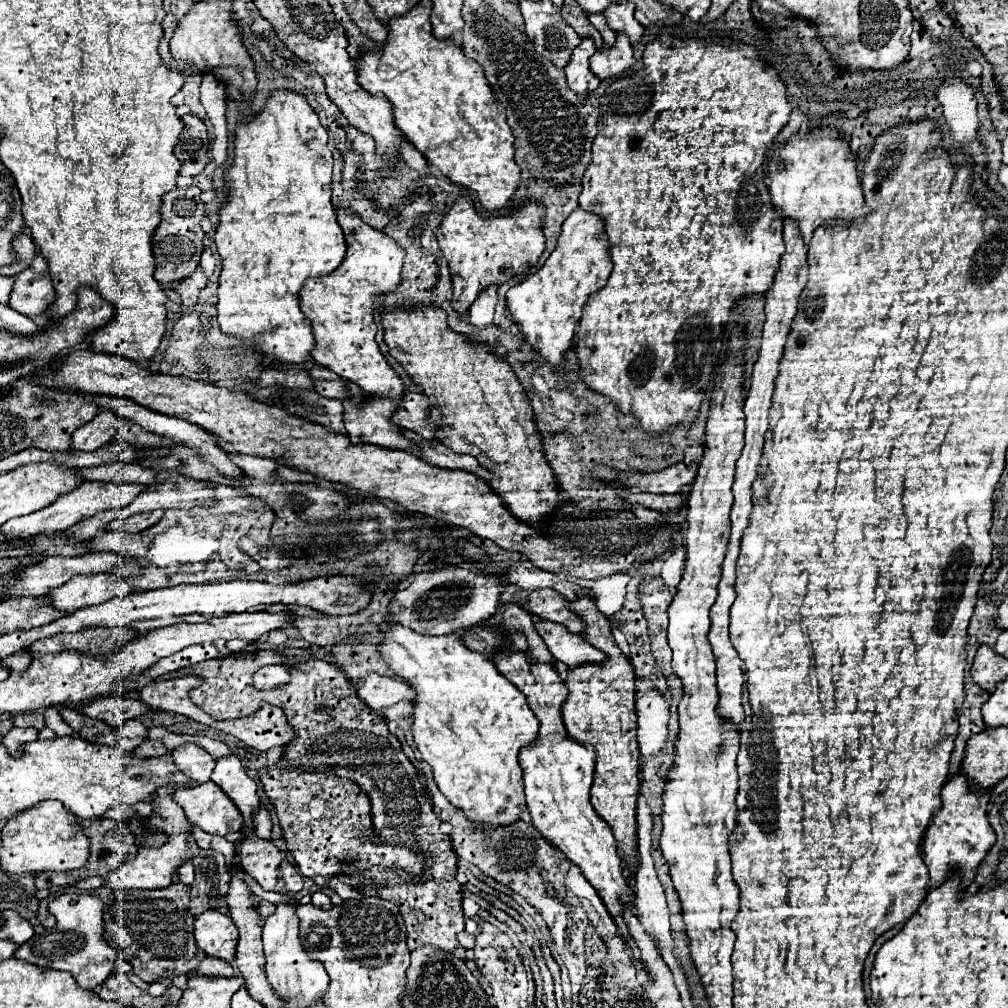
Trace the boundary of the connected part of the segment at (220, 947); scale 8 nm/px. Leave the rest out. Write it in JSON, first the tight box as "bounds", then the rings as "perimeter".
{"bounds":[194,910,238,964],"perimeter":[[[208,910],[196,916],[194,922],[196,946],[208,956],[232,964],[236,960],[238,930],[230,916],[220,914],[218,910]]]}

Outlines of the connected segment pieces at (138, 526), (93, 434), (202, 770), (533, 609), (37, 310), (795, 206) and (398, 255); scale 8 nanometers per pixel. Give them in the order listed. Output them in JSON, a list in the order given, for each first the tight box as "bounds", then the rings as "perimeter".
[{"bounds":[108,510,164,532],"perimeter":[[[156,510],[156,512],[146,512],[146,514],[136,514],[132,518],[126,518],[126,520],[118,520],[118,522],[112,522],[108,526],[108,530],[128,530],[128,532],[140,532],[140,530],[146,530],[148,526],[154,526],[160,518],[162,518],[164,512]]]},{"bounds":[70,410,118,452],"perimeter":[[[104,410],[102,414],[98,414],[94,420],[80,426],[72,434],[72,448],[70,450],[94,452],[94,450],[104,446],[106,442],[110,442],[110,438],[114,438],[118,434],[116,428],[118,426],[116,426],[114,414],[110,410]]]},{"bounds":[172,744,214,784],"perimeter":[[[182,744],[172,752],[174,764],[178,770],[192,779],[194,782],[201,784],[210,780],[210,774],[214,770],[214,758],[200,746],[196,744]]]},{"bounds":[526,588,584,634],"perimeter":[[[552,588],[534,590],[528,596],[526,610],[536,618],[564,624],[564,626],[568,626],[568,630],[572,630],[576,634],[584,632],[584,620],[578,614],[574,614],[572,610],[568,610],[568,600]]]},{"bounds":[8,254,54,318],"perimeter":[[[36,254],[30,268],[20,272],[14,280],[14,288],[8,306],[28,318],[44,314],[48,304],[54,302],[54,288],[50,282],[46,260]]]},{"bounds":[768,130,862,244],"perimeter":[[[816,130],[806,136],[792,136],[768,164],[770,198],[776,212],[786,220],[794,220],[804,244],[810,244],[812,232],[828,220],[852,222],[862,218],[862,184],[858,178],[854,154],[850,146],[834,130]]]},{"bounds":[300,210,420,452],"perimeter":[[[336,210],[338,224],[344,230],[346,238],[346,258],[328,278],[304,282],[300,290],[302,312],[312,322],[312,332],[316,346],[312,358],[318,366],[330,368],[342,380],[354,382],[362,390],[362,400],[354,402],[352,398],[342,400],[344,404],[344,424],[350,440],[370,442],[382,448],[420,452],[414,440],[408,440],[404,432],[392,422],[394,412],[398,410],[404,398],[404,382],[394,372],[394,368],[382,356],[376,344],[376,326],[374,310],[380,296],[396,292],[402,280],[402,258],[404,250],[392,242],[386,234],[370,228],[356,214],[348,210]]]}]

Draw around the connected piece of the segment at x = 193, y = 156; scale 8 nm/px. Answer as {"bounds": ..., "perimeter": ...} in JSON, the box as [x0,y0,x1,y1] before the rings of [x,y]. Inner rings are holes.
{"bounds":[176,114,210,176],"perimeter":[[[194,114],[182,116],[182,124],[184,130],[180,136],[180,146],[176,146],[176,156],[184,162],[180,174],[196,176],[208,164],[210,140],[208,140],[206,124]]]}

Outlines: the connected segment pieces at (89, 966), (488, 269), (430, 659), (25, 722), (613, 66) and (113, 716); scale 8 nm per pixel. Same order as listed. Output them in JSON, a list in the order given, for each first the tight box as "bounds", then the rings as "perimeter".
[{"bounds":[14,894,118,990],"perimeter":[[[64,894],[50,901],[48,909],[57,920],[56,926],[42,934],[34,934],[34,938],[24,942],[14,956],[42,968],[66,970],[82,988],[96,990],[114,970],[114,962],[118,960],[116,950],[102,940],[102,902],[88,894]]]},{"bounds":[436,198,544,316],"perimeter":[[[458,198],[450,212],[444,216],[436,238],[442,254],[448,260],[452,276],[452,308],[464,316],[472,302],[490,286],[502,286],[514,276],[526,274],[536,266],[544,252],[544,234],[540,230],[544,210],[540,204],[528,202],[522,210],[512,216],[490,216],[482,218],[470,198]]]},{"bounds":[378,622,538,826],"perimeter":[[[386,622],[378,644],[378,652],[386,666],[416,692],[412,710],[412,736],[422,758],[432,766],[434,780],[440,792],[466,816],[482,820],[488,826],[508,826],[520,818],[524,802],[522,772],[518,764],[518,750],[536,740],[538,720],[526,704],[520,690],[504,678],[494,662],[484,654],[470,650],[460,634],[426,636],[396,622]]]},{"bounds":[14,712,44,730],"perimeter":[[[30,712],[30,714],[16,714],[14,716],[14,726],[32,726],[42,730],[44,728],[44,716],[40,712]]]},{"bounds":[590,34,634,80],"perimeter":[[[616,34],[618,40],[610,50],[602,50],[596,52],[590,58],[590,70],[600,78],[600,80],[608,80],[614,78],[618,74],[622,74],[624,70],[628,70],[634,64],[634,56],[632,56],[632,46],[626,34]]]},{"bounds":[82,698,148,730],"perimeter":[[[96,698],[94,702],[86,704],[82,708],[82,714],[108,722],[110,726],[114,726],[116,730],[120,730],[124,726],[126,720],[140,716],[142,712],[148,712],[148,706],[142,704],[140,700],[132,700],[132,698]]]}]

